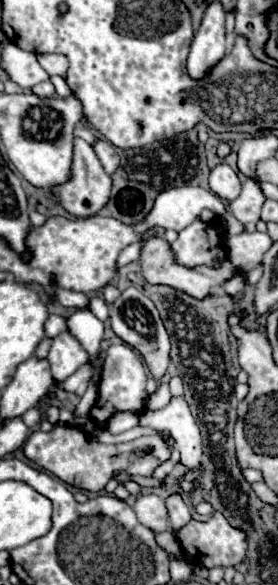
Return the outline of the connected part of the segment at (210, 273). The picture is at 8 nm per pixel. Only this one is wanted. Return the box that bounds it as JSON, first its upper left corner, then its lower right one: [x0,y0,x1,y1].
[140,236,236,298]

